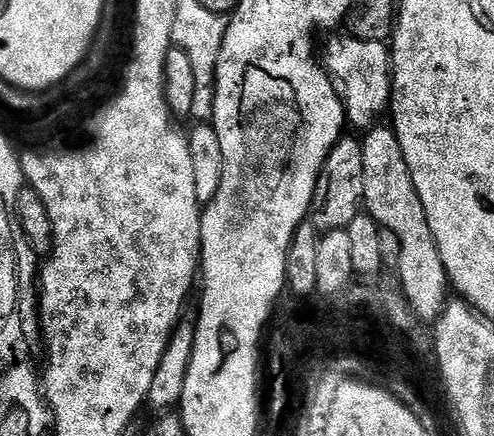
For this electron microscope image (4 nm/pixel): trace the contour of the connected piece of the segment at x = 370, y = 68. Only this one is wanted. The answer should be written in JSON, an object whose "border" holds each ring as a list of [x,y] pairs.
{"border":[[[351,36],[343,37],[332,38],[322,46],[322,58],[344,102],[347,125],[357,126],[360,132],[364,132],[377,125],[392,105],[392,56],[383,42],[363,42]]]}

